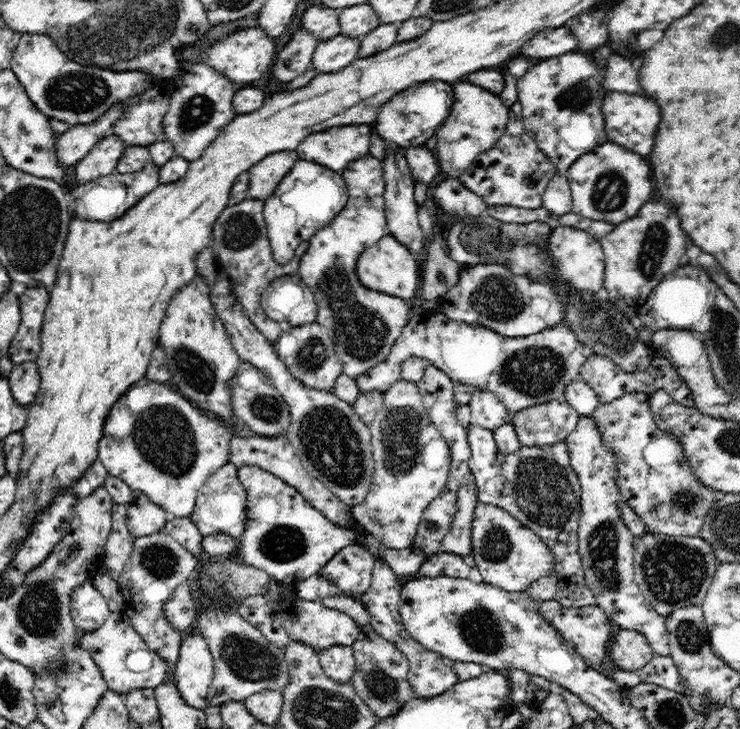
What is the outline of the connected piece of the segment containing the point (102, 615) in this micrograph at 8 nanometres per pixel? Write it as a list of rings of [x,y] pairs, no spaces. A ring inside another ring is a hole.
[[[91,581],[74,588],[70,608],[76,628],[86,633],[100,628],[111,613],[107,600],[94,588]]]

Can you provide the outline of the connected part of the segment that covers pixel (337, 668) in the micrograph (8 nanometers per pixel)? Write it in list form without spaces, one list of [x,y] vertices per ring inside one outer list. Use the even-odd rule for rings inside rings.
[[[336,645],[319,652],[322,670],[339,683],[350,682],[355,671],[355,656],[351,646]]]

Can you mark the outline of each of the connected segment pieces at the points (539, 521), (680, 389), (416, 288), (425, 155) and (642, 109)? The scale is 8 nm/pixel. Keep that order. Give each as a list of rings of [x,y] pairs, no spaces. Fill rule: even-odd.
[[[477,425],[468,426],[465,432],[471,448],[469,470],[475,478],[479,502],[508,511],[543,539],[556,559],[555,576],[559,580],[582,572],[577,537],[581,484],[570,464],[564,440],[552,446],[522,446],[510,454],[501,454],[494,432]]]
[[[593,354],[585,361],[581,367],[579,378],[584,379],[598,395],[601,404],[606,404],[616,400],[616,398],[633,392],[644,392],[649,395],[658,389],[664,389],[678,403],[687,407],[694,407],[694,397],[690,387],[686,386],[682,377],[678,375],[676,368],[666,358],[657,357],[645,372],[624,372],[610,358]]]
[[[384,235],[376,244],[369,246],[357,258],[356,274],[359,281],[368,290],[379,291],[407,301],[420,291],[422,277],[416,267],[416,258],[404,243],[395,238],[395,235]]]
[[[429,144],[408,147],[405,149],[405,157],[415,181],[428,185],[436,180],[438,172],[441,171],[435,151],[433,147],[429,147]]]
[[[606,92],[601,110],[605,120],[607,140],[616,142],[636,154],[650,154],[660,124],[660,108],[650,96],[646,96],[644,100],[642,98],[644,96],[636,96],[636,94]]]

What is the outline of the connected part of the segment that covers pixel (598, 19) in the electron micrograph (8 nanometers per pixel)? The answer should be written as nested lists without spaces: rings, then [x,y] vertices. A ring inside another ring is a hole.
[[[602,9],[572,18],[568,27],[578,41],[580,52],[590,53],[607,42],[608,17]]]

